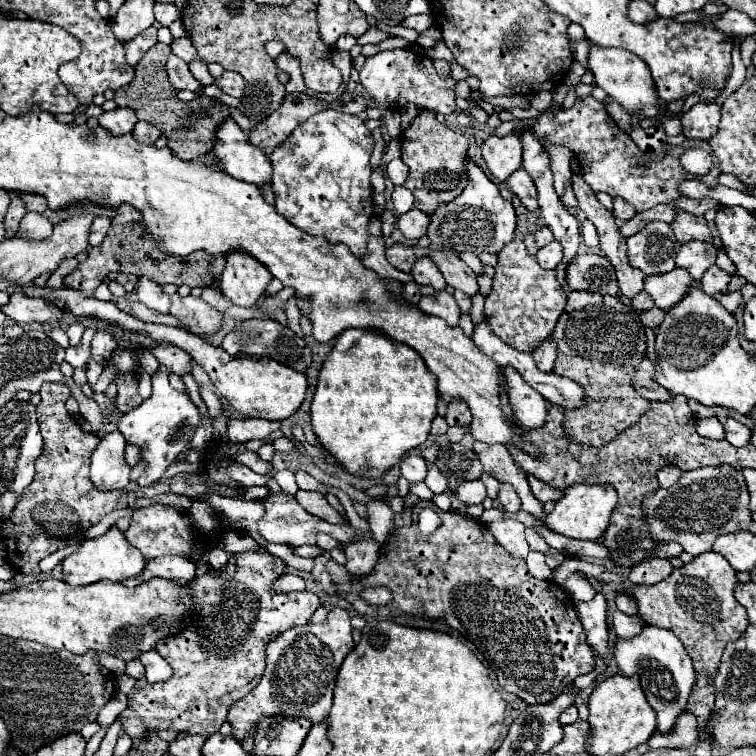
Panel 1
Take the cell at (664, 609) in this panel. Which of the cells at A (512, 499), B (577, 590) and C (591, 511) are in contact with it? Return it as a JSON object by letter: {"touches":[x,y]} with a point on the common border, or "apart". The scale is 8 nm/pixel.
{"A":"apart","B":"apart","C":"apart"}

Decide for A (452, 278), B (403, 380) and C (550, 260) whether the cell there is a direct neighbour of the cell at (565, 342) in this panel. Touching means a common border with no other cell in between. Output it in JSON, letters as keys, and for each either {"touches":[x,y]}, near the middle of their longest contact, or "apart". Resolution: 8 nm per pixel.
{"A":"apart","B":"apart","C":"apart"}

